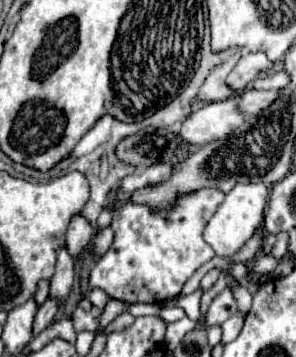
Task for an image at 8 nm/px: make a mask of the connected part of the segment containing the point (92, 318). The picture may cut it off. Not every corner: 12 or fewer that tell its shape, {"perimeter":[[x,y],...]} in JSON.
{"perimeter":[[82,299],[72,313],[74,331],[96,331],[100,309]]}

